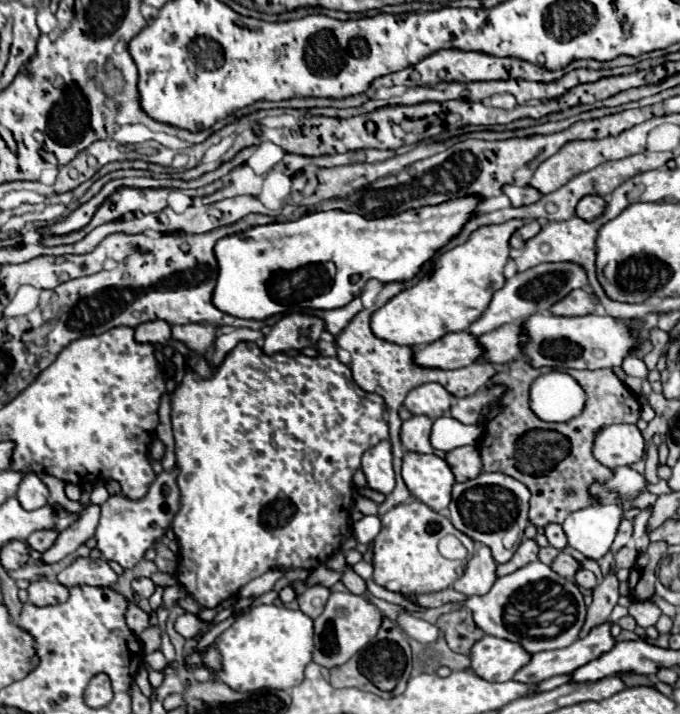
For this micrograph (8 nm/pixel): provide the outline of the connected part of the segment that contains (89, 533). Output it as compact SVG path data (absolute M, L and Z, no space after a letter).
M87 505L75 519L73 525L69 525L65 531L59 533L59 539L55 541L55 547L47 549L41 555L43 563L57 563L69 553L73 553L79 545L83 545L87 539L95 535L95 527L99 523L101 509L99 505Z

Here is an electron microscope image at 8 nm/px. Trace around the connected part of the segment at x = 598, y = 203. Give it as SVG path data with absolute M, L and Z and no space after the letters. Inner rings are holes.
M587 195L577 205L577 217L585 219L585 221L593 221L593 219L601 217L603 211L605 211L605 201L599 195Z

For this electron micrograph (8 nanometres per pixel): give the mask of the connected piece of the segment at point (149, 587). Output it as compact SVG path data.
M139 577L139 579L135 579L133 583L133 591L137 593L137 595L141 595L141 597L151 597L153 595L153 591L155 591L155 583L149 579L149 577Z

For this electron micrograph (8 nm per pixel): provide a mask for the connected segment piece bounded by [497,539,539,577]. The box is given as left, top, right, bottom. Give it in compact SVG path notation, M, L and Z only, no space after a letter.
M523 539L523 543L519 545L519 549L511 557L511 561L497 565L497 575L503 577L503 575L509 575L511 571L517 571L519 567L523 567L527 563L537 561L537 555L539 555L539 545L535 543L535 539Z

